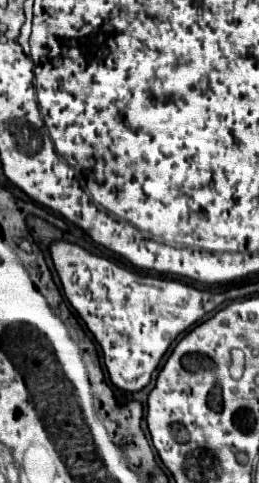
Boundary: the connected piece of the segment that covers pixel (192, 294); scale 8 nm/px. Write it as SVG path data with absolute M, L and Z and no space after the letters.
M69 242L51 244L51 258L67 300L103 348L111 382L125 392L145 388L171 342L189 326L217 310L225 300L223 294L199 290L178 280L154 274L139 276Z

